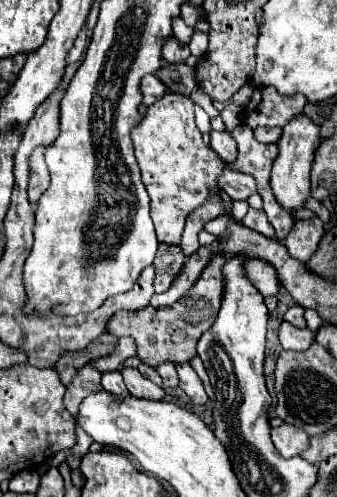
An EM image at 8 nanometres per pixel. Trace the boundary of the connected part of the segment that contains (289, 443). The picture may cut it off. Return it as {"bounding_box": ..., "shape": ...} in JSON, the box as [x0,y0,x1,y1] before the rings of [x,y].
{"bounding_box":[270,423,308,459],"shape":[[[282,423],[280,427],[272,427],[270,439],[276,451],[286,459],[296,457],[304,449],[308,449],[308,435],[302,429],[296,429],[294,425],[288,425],[288,423]]]}

